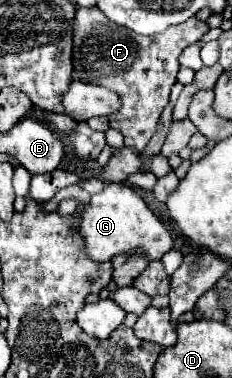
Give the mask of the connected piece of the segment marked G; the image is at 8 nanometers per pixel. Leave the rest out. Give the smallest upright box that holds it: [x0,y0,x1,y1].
[72,183,172,261]

